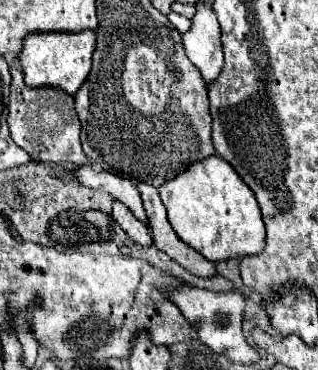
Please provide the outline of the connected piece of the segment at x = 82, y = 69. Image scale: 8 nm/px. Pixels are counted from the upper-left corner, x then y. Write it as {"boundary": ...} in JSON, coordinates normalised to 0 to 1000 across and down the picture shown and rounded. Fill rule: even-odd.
{"boundary":[[[296,81],[258,86],[94,86],[75,97],[69,135],[57,146],[75,222],[88,232],[176,232],[214,254],[239,254],[264,227],[289,184],[289,141],[302,130]]]}

